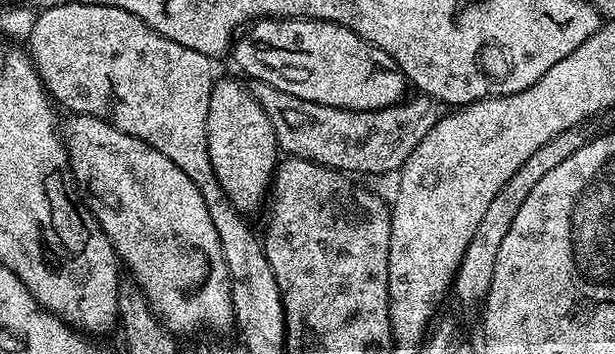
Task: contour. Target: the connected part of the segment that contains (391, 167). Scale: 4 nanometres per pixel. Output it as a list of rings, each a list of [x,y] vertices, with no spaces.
[[[252,81],[254,99],[266,111],[276,132],[276,143],[281,154],[316,161],[327,169],[345,175],[352,173],[395,174],[410,159],[410,151],[426,139],[426,131],[434,127],[442,116],[437,102],[423,95],[409,96],[385,109],[339,109],[278,91],[261,81]]]

